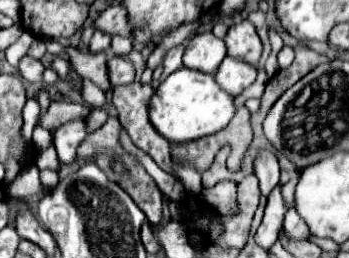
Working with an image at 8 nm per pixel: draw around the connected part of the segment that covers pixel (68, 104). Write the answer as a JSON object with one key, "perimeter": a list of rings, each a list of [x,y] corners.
{"perimeter":[[[52,101],[48,111],[42,115],[40,125],[48,131],[54,131],[58,125],[64,125],[68,121],[86,121],[90,109],[80,103],[72,101]]]}

